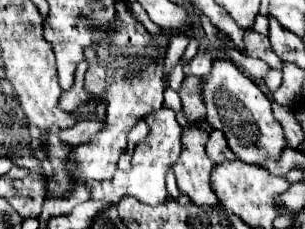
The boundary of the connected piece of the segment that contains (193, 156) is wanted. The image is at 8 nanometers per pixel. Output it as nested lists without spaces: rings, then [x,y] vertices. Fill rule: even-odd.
[[[187,128],[183,132],[183,152],[173,174],[181,194],[189,196],[197,206],[219,206],[219,198],[211,188],[211,172],[215,164],[205,154],[205,142],[209,134],[203,128]]]

